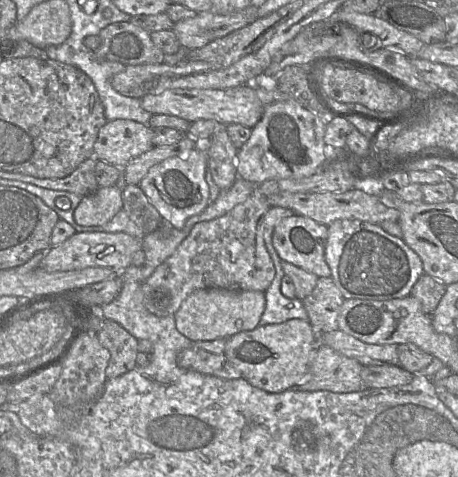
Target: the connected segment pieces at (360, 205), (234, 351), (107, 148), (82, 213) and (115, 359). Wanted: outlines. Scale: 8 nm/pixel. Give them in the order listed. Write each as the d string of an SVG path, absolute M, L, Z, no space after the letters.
M354 188L346 192L322 192L322 193L290 193L287 191L271 194L266 197L270 207L287 208L295 212L295 215L305 216L312 220L329 226L336 220L361 220L372 224L380 224L383 221L398 222L399 211L384 205L378 196L370 195Z
M289 319L282 323L258 325L226 339L227 360L251 385L271 393L294 388L304 379L318 344L317 332L308 320Z
M133 120L107 121L94 144L94 157L124 169L134 158L152 149L154 129Z
M116 185L99 187L82 197L74 211L74 219L81 226L101 226L109 222L123 207L123 190Z
M104 319L97 337L103 347L110 353L106 368L106 378L113 379L134 369L138 353L138 339L119 323Z

